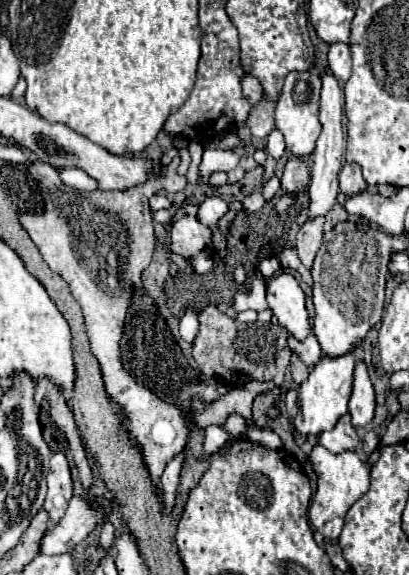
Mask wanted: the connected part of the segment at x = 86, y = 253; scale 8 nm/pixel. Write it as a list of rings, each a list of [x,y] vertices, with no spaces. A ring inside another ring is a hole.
[[[173,157],[161,179],[147,181],[141,187],[133,187],[127,191],[81,193],[67,187],[59,179],[57,169],[53,169],[51,165],[31,161],[27,163],[27,171],[35,179],[43,201],[39,211],[19,213],[23,229],[39,247],[47,265],[67,281],[73,297],[83,309],[91,351],[99,361],[105,391],[109,393],[109,399],[123,409],[125,419],[121,425],[133,439],[133,445],[141,449],[153,487],[159,485],[165,465],[179,451],[183,451],[191,431],[191,423],[201,429],[205,429],[207,425],[221,425],[229,413],[241,413],[247,423],[251,423],[251,403],[255,395],[275,387],[271,381],[251,381],[243,387],[225,393],[209,405],[193,397],[193,401],[189,403],[189,411],[181,411],[177,409],[177,405],[161,401],[155,393],[139,385],[121,361],[121,335],[125,325],[125,313],[129,309],[129,293],[133,293],[133,285],[141,281],[141,271],[149,265],[155,249],[155,231],[149,209],[149,197],[155,195],[159,189],[183,191],[187,187],[187,177],[177,173],[179,163],[181,159]]]

